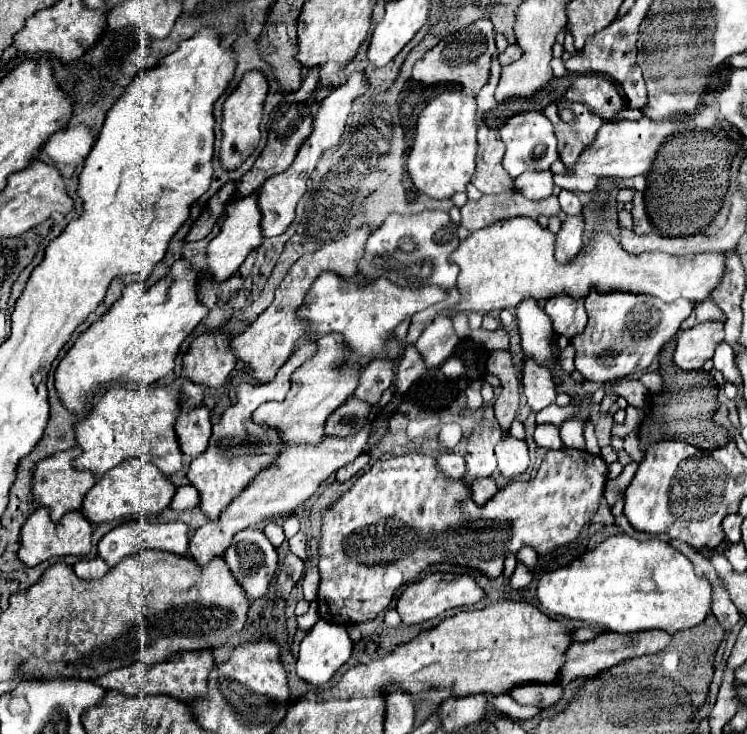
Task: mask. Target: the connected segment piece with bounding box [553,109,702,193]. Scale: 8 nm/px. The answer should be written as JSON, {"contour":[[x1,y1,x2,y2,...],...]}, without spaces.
{"contour":[[702,109,688,121,652,121,648,117,642,117,637,121,618,121,618,123,610,123,606,121,598,135,594,137,594,141,582,151,580,159,572,165,572,167,566,167,566,173,558,173,553,176,554,183,562,189,568,189,568,191,582,191,582,193,588,193,588,191,594,191,596,183,602,179,602,177,622,177,622,179,630,179,630,177,636,177,636,175,646,175,650,171,650,165,660,149,660,145,674,133,674,131,680,131,680,129,700,129,702,127]]}

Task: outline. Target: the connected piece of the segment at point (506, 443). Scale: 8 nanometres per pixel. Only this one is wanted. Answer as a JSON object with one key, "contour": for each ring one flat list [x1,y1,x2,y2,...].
{"contour":[[506,435,502,441,498,441,496,457,498,457,498,471,506,479,514,479,514,477,522,475,530,465,528,445,510,435]]}

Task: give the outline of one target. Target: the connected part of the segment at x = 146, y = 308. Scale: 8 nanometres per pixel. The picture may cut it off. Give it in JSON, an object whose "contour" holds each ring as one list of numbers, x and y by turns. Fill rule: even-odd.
{"contour":[[184,257,178,259,166,277,162,277,152,287,144,287,142,283,132,283,124,287,122,297,110,307,108,313,104,313,96,323,92,323,74,343,74,347,66,353,66,357,60,361,60,367,56,371,56,391,62,399,62,403,72,411,78,413,88,395,98,387,98,383,112,383,114,379,118,383,138,383,138,385,152,385,166,377,174,369,174,359,178,355,178,349,182,341,196,329,196,325,208,315,208,307,200,303,198,299,198,269,188,263]]}

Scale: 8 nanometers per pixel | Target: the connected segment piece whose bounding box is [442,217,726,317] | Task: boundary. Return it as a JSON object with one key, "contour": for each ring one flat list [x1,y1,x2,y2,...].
{"contour":[[526,217,498,221,470,233,470,237,460,241,458,249,450,255,450,261,460,267,456,283,460,303,442,311,446,317,460,311,490,313,494,309,514,309,522,297,534,297,538,301,550,299,554,293,586,297,592,287,602,289,604,293,610,289,622,289,628,293,654,295,662,301,684,297,694,303,702,303,710,299,726,271,726,257,722,251,688,253,682,257,668,253,632,255,606,233,598,233,570,265,558,265,558,261,554,261,554,233]]}

